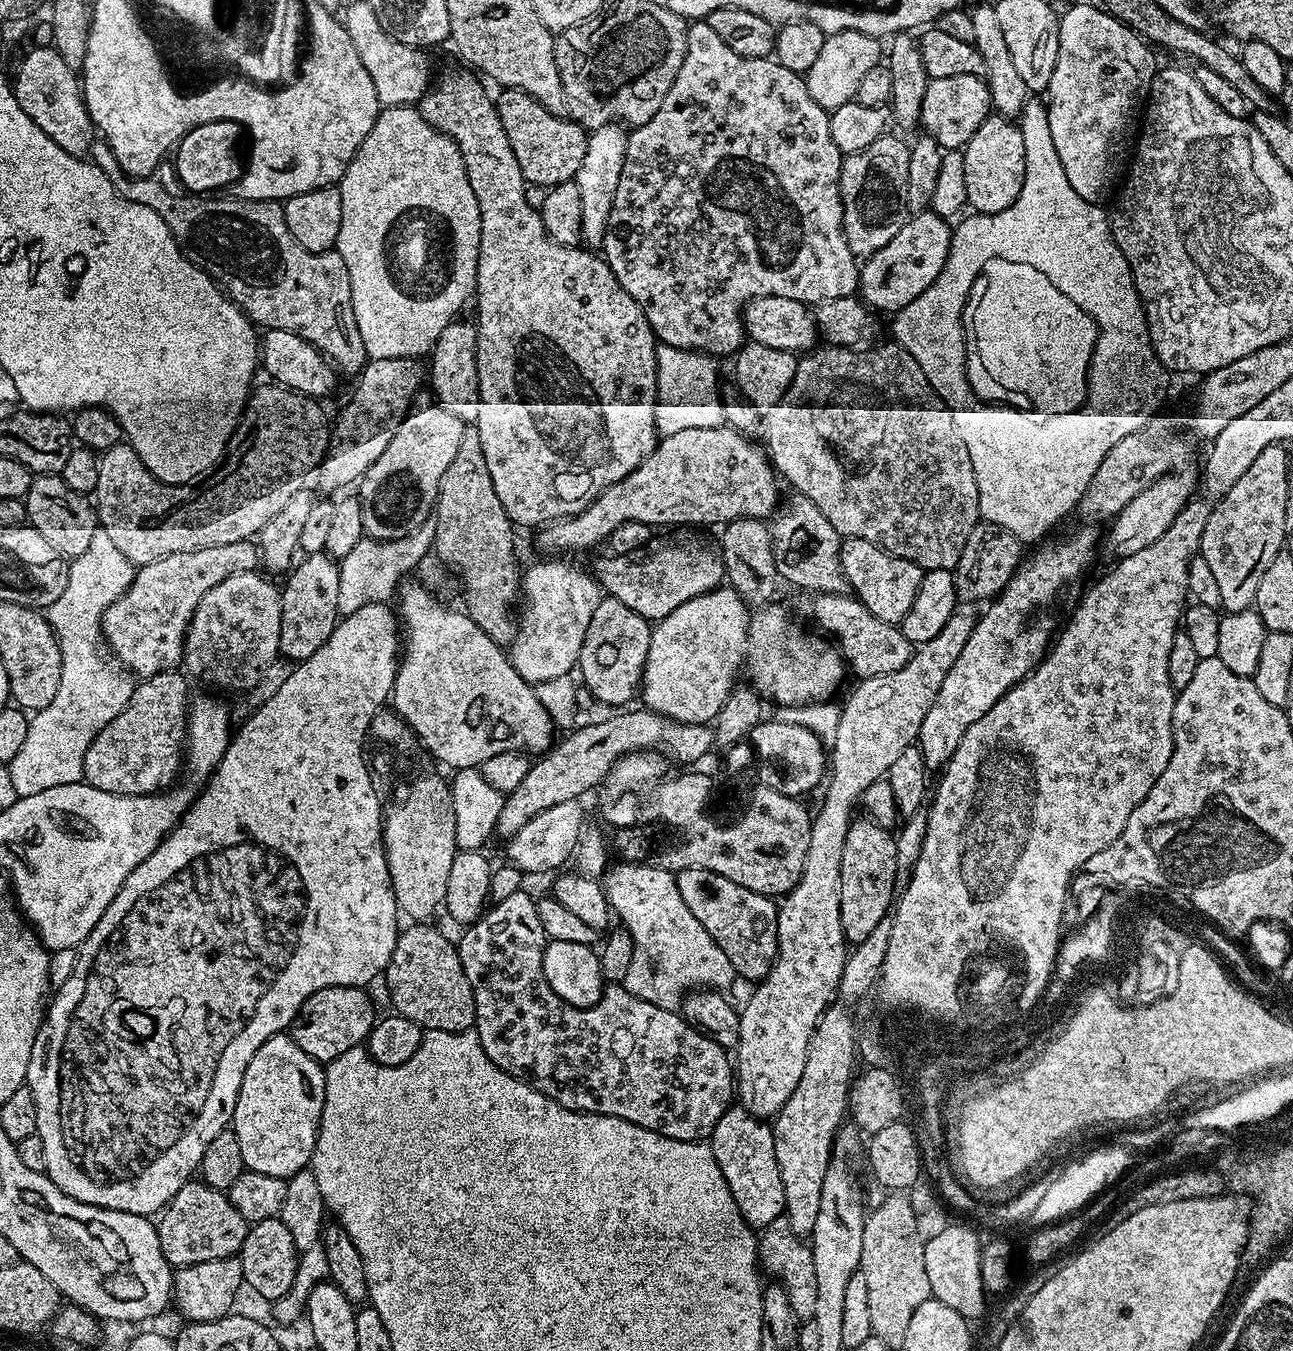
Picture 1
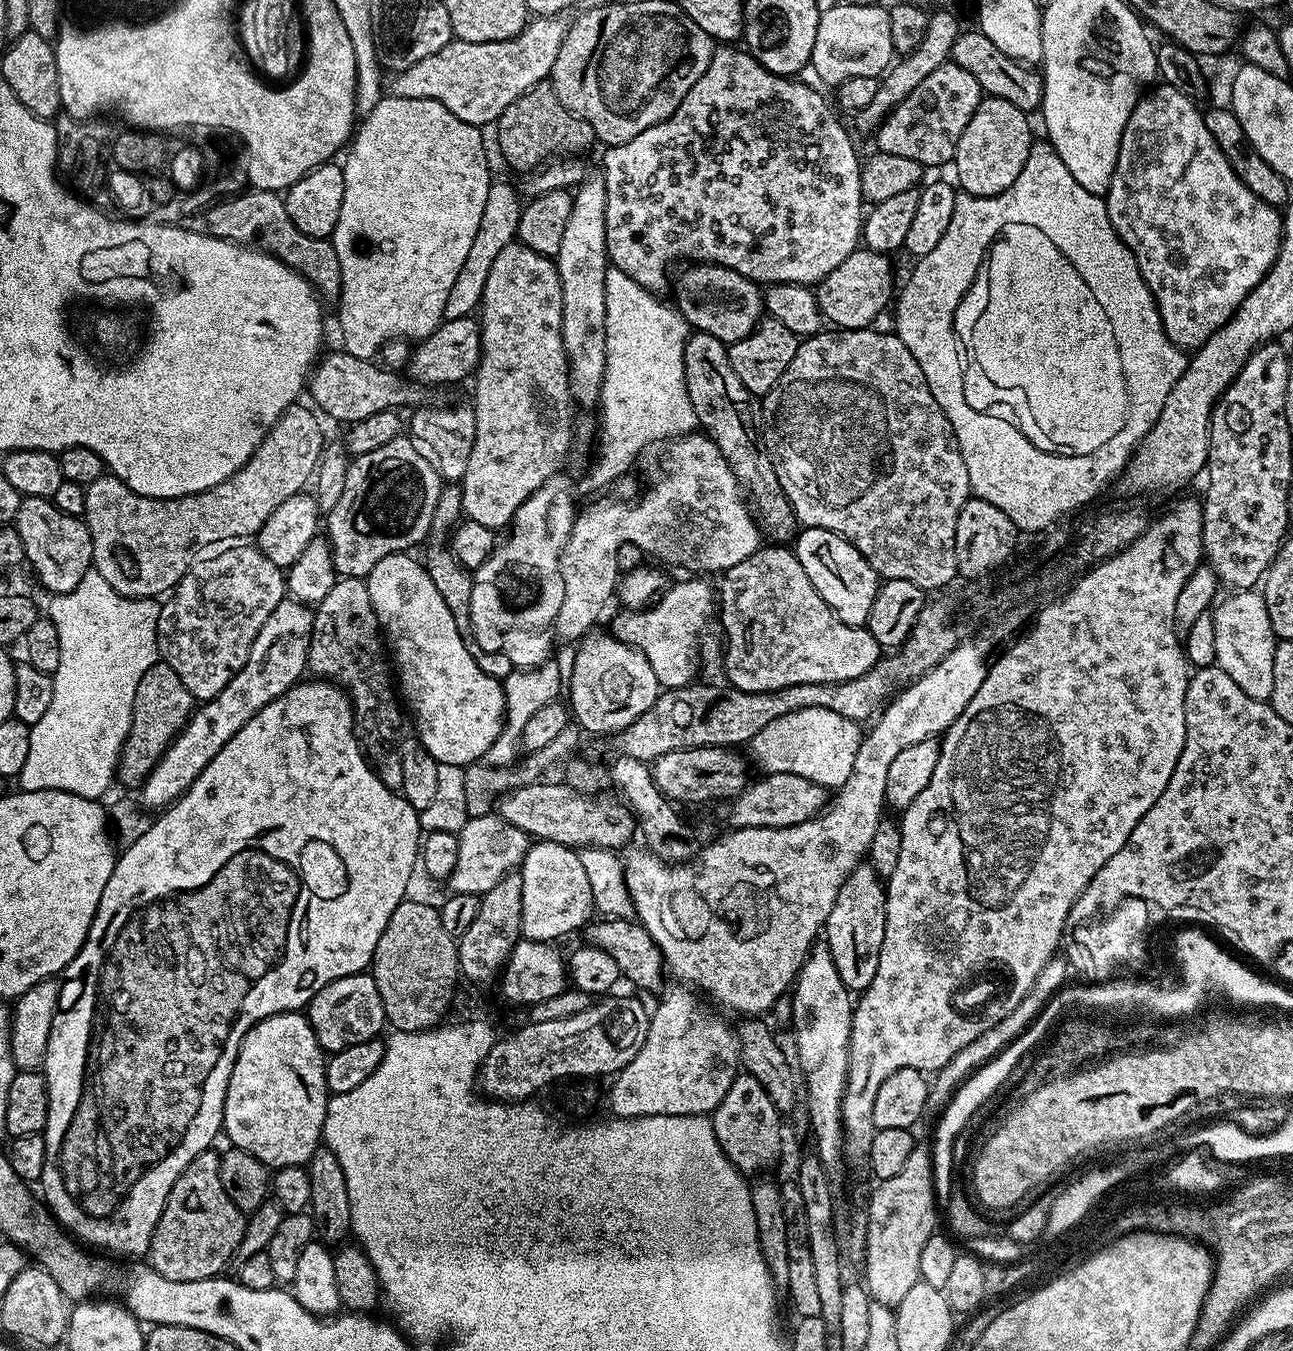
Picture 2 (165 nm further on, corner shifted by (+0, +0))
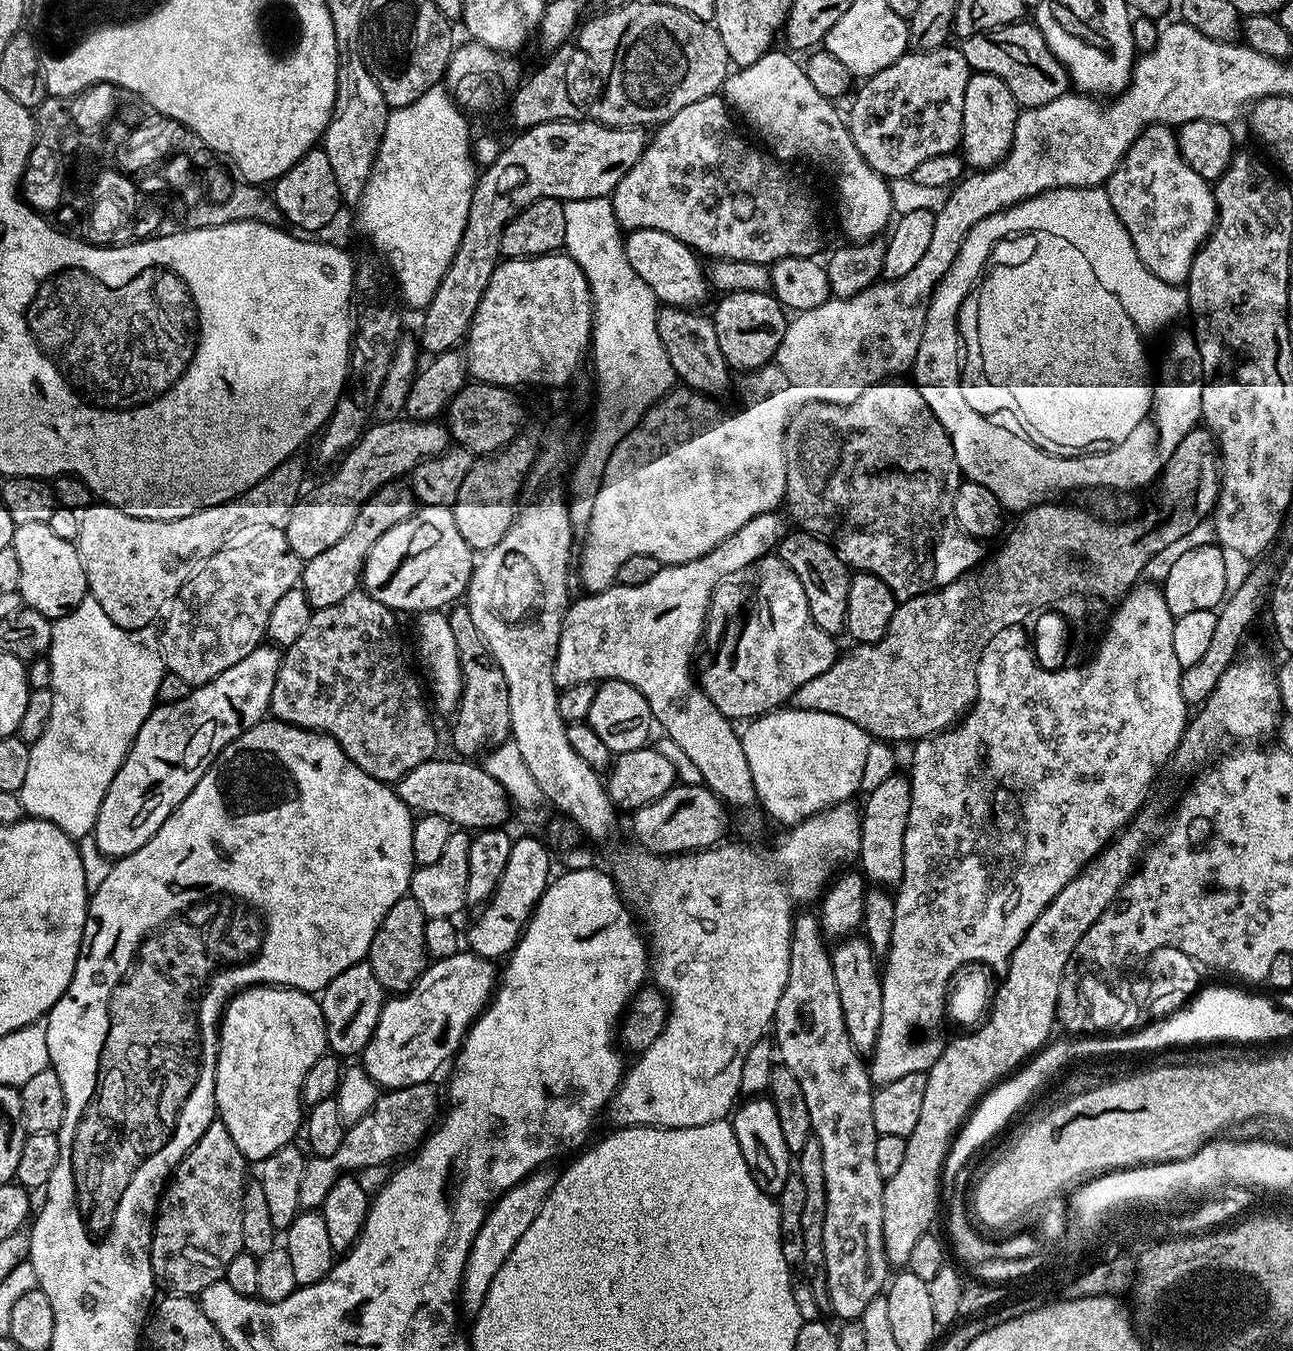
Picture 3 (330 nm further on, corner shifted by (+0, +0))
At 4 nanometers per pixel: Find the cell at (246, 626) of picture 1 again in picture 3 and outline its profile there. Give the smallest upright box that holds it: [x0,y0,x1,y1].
[158,527,302,686]

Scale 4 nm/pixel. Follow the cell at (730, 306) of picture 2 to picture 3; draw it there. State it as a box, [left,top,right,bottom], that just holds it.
[623,228,710,308]

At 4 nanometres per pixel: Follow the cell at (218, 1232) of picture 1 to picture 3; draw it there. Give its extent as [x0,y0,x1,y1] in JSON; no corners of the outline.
[152,1119,249,1294]

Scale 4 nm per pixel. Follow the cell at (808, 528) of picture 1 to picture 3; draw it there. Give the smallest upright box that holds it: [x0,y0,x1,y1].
[657,306,733,398]

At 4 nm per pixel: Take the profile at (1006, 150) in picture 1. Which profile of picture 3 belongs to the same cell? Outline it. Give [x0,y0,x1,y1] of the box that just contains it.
[960,72,1021,170]

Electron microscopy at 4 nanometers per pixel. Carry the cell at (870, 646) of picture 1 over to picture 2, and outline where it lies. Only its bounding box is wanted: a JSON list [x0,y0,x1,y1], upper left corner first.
[718,546,881,692]

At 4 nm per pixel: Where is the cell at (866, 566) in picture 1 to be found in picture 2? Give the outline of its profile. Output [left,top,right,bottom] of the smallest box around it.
[794,528,882,628]

